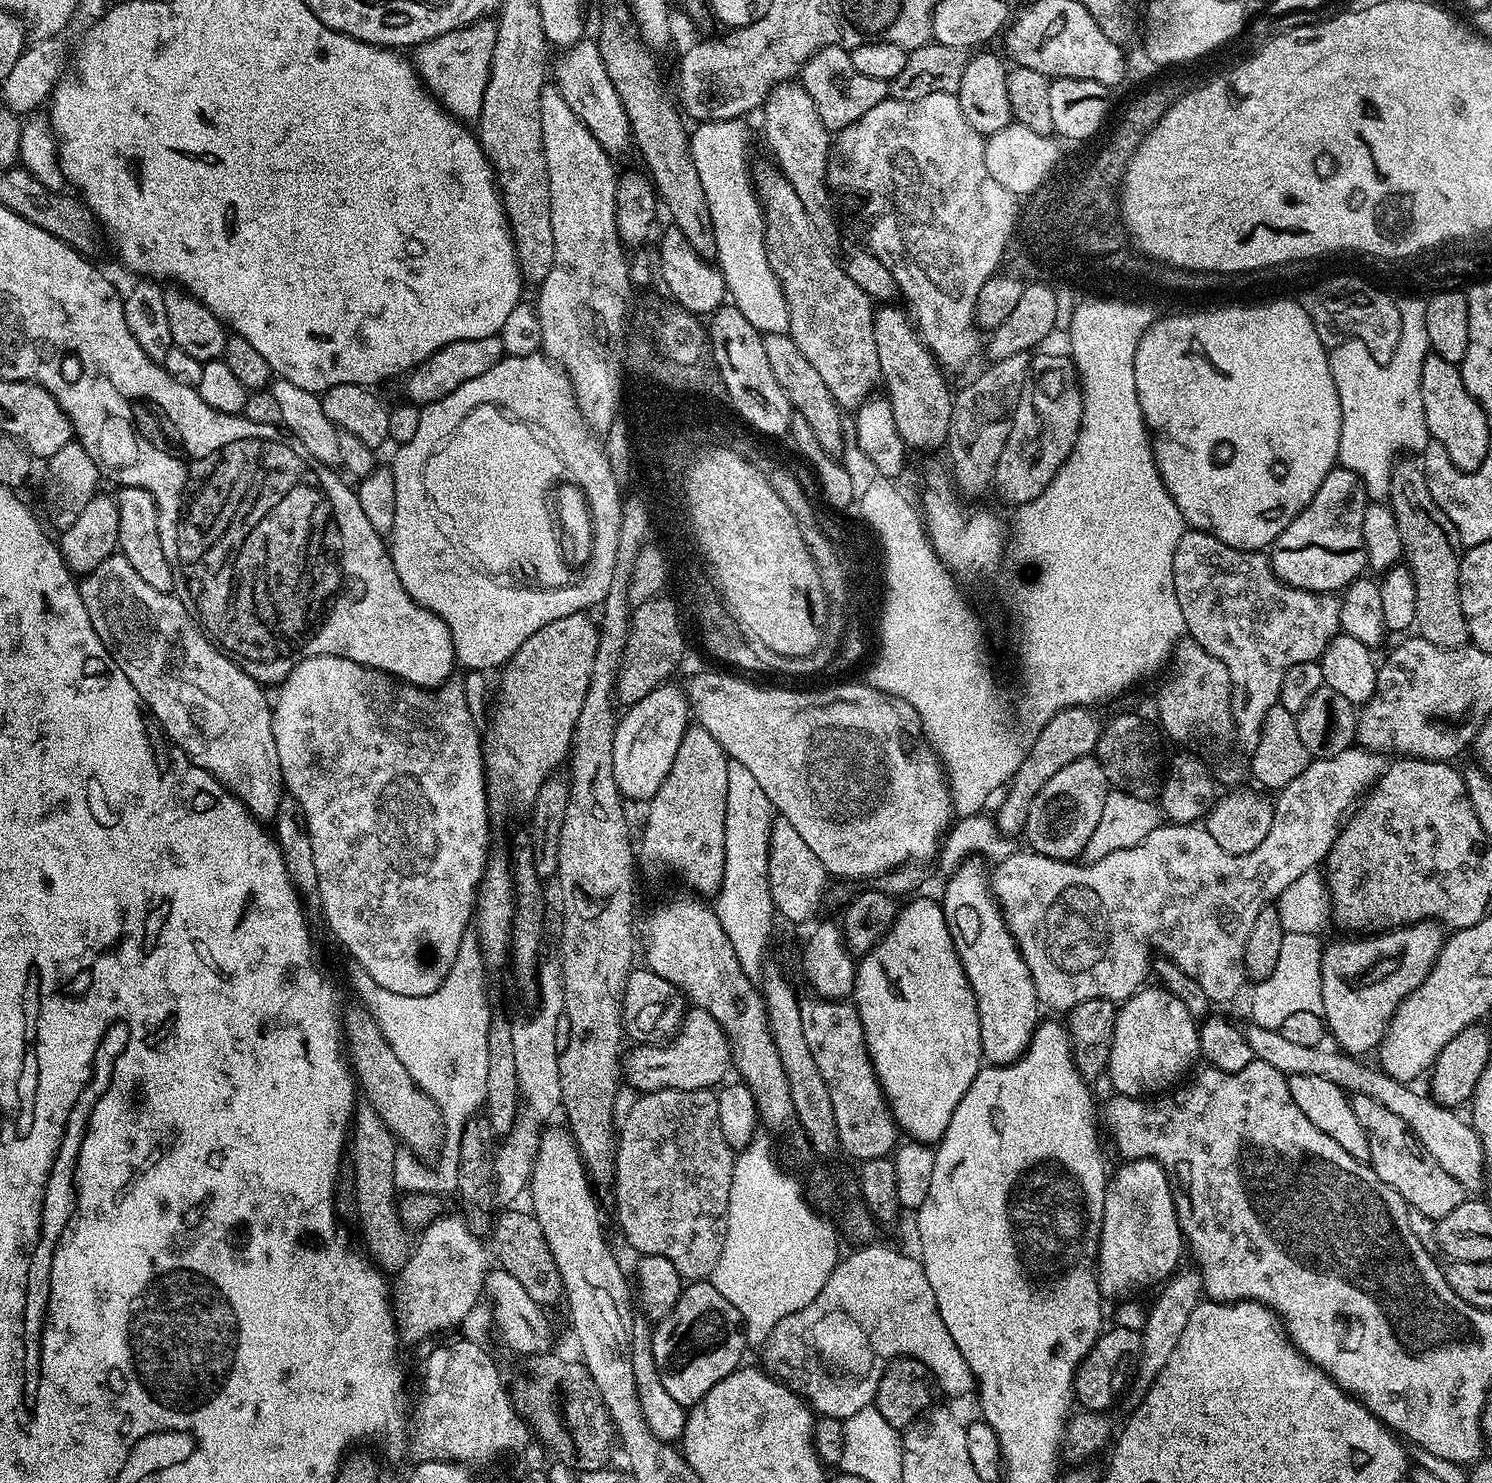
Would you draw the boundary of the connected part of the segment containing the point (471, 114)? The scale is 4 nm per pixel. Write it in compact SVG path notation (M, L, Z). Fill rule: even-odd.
M480 18L438 38L427 40L425 44L415 45L414 67L420 75L420 81L436 97L444 111L461 122L476 122L480 119L482 94L490 74L495 41L495 23L491 19Z

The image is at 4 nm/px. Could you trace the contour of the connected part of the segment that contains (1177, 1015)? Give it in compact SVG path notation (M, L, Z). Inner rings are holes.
M1163 986L1148 987L1141 987L1140 991L1134 993L1130 999L1123 1001L1116 1013L1116 1025L1112 1031L1106 1080L1109 1080L1116 1087L1115 1091L1122 1096L1152 1098L1157 1094L1163 1094L1181 1078L1187 1077L1189 1075L1188 1067L1195 1060L1201 1059L1198 1021L1190 1016L1179 998L1168 992Z

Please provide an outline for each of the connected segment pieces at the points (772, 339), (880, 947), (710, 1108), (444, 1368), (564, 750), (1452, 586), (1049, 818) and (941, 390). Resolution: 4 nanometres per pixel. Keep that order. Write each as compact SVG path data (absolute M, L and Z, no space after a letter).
M769 332L765 333L763 337L763 346L766 358L769 359L770 370L774 372L774 378L777 379L778 384L786 391L787 400L791 402L793 411L806 419L810 430L814 431L818 444L827 453L839 455L843 446L842 412L830 394L830 390L827 389L826 382L819 376L818 370L815 370L814 366L807 361L806 356L802 354L802 350L799 350L790 335L783 332Z
M912 900L908 905L901 907L896 914L896 920L888 928L888 933L870 949L867 954L859 957L856 965L856 981L854 990L850 997L851 1003L856 1006L856 1013L862 1022L862 1030L866 1038L868 1053L872 1059L872 1065L876 1071L876 1077L880 1080L880 1085L884 1091L884 1097L888 1100L888 1108L892 1112L892 1117L896 1120L897 1129L924 1145L935 1145L946 1134L946 1126L950 1126L950 1118L954 1118L954 1110L958 1110L958 1102L970 1090L974 1078L980 1073L982 1067L982 1038L980 1037L980 1019L978 1018L978 1006L974 998L974 990L966 978L966 970L954 950L954 938L950 938L950 930L946 926L944 909L939 903L932 900Z
M663 1088L637 1095L634 1106L618 1128L616 1146L616 1220L636 1254L661 1256L674 1262L681 1281L708 1280L726 1242L730 1186L736 1165L734 1150L722 1135L715 1091Z
M452 1340L449 1344L440 1344L424 1360L424 1393L420 1396L420 1401L415 1401L414 1415L410 1420L410 1439L406 1444L406 1452L413 1456L413 1461L428 1463L431 1460L455 1461L463 1466L473 1466L472 1464L492 1464L499 1456L504 1456L507 1452L524 1452L528 1448L528 1436L530 1440L530 1429L524 1422L524 1417L516 1411L515 1403L510 1395L509 1389L504 1389L504 1380L500 1377L500 1368L496 1365L496 1360L480 1344L475 1344L472 1340Z
M579 612L578 614L566 614L562 618L558 618L554 622L550 622L546 626L542 626L542 630L538 630L534 634L530 634L530 638L526 638L526 642L522 642L522 646L512 657L508 659L508 663L503 665L500 676L500 693L496 696L496 705L492 708L492 725L489 726L488 732L483 733L482 747L484 749L484 770L486 773L486 787L488 790L488 807L493 813L496 812L516 812L519 808L527 809L533 805L535 799L538 798L538 792L542 788L542 784L554 776L556 767L560 763L569 759L572 751L572 735L576 729L578 722L578 714L582 714L582 702L586 698L586 690L590 686L590 674L594 670L594 654L598 650L598 642L600 641L600 630L595 619L591 620L588 612Z
M1397 459L1386 500L1398 522L1398 534L1402 534L1403 563L1414 578L1415 631L1426 642L1434 642L1434 646L1465 647L1470 637L1460 601L1462 545L1454 522L1450 522L1450 518L1442 514L1442 506L1430 498L1426 474L1415 459Z
M1095 755L1079 756L1070 766L1058 770L1038 790L1038 798L1030 806L1026 837L1032 843L1029 844L1031 851L1055 860L1075 861L1083 857L1086 842L1090 842L1090 834L1094 834L1098 818L1102 818L1102 806L1106 806L1109 791L1106 774Z
M884 304L877 307L873 313L874 342L878 351L882 386L887 390L887 392L885 391L886 399L891 405L896 430L909 449L934 450L938 447L941 449L947 445L948 441L954 396L946 384L943 376L945 373L941 365L919 336L909 313L903 307L900 309L896 306L898 305Z

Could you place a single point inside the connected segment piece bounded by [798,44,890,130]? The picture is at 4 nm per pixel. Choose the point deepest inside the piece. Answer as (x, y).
(841, 93)

